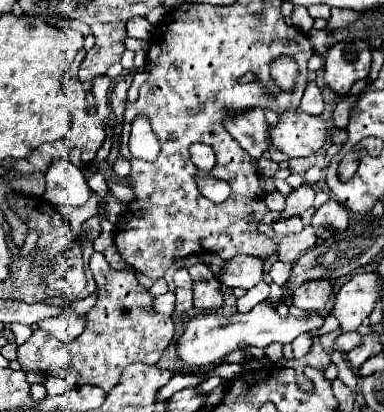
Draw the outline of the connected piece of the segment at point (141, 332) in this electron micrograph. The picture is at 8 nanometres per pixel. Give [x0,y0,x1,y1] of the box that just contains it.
[18,253,176,393]

